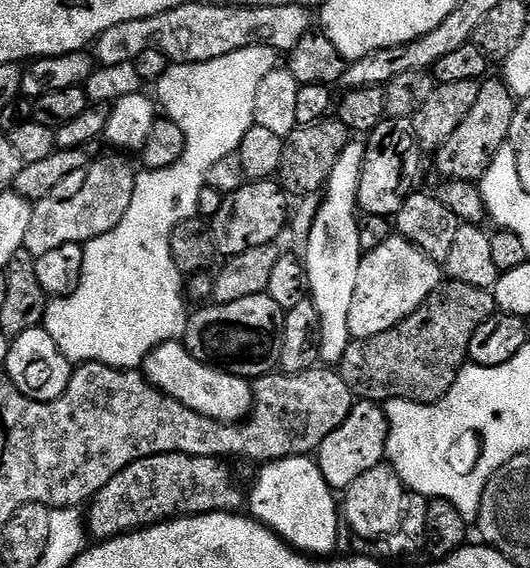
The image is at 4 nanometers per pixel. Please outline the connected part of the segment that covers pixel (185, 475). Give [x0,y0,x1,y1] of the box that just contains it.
[86,453,246,542]

